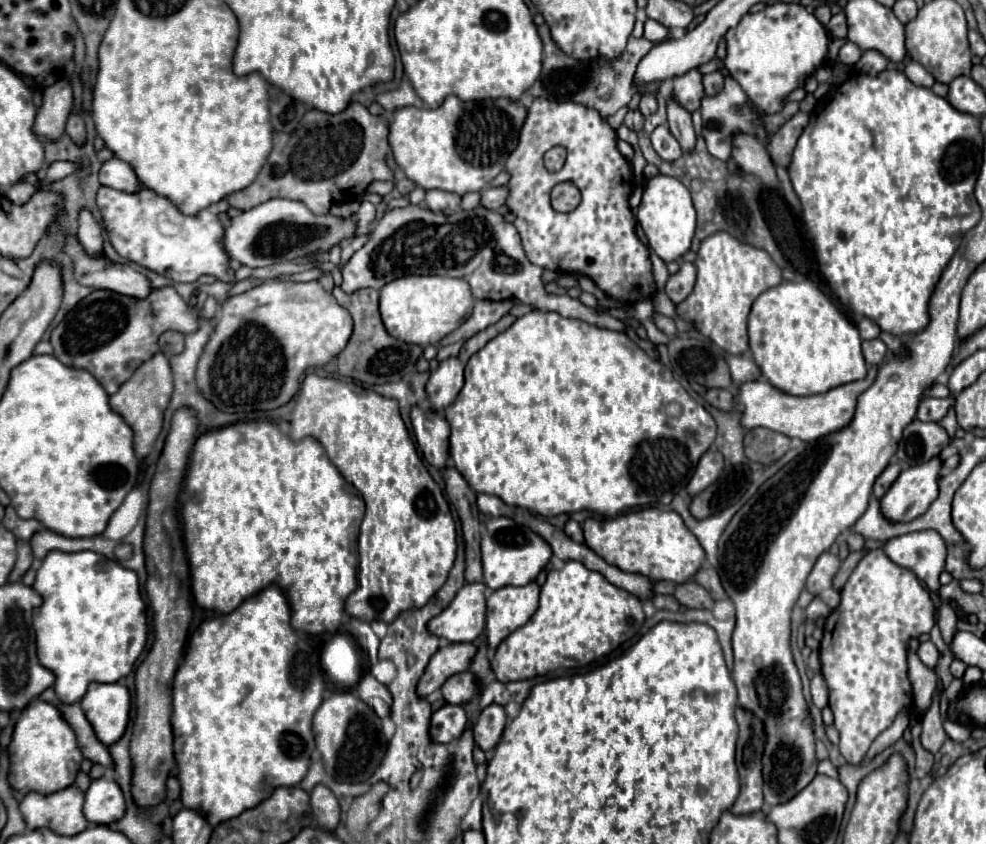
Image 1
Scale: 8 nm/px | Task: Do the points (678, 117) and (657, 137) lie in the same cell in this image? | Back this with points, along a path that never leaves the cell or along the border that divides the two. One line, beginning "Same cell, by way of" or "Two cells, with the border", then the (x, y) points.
Two cells, with the border (667, 125), (671, 135), (679, 142), (684, 154)

